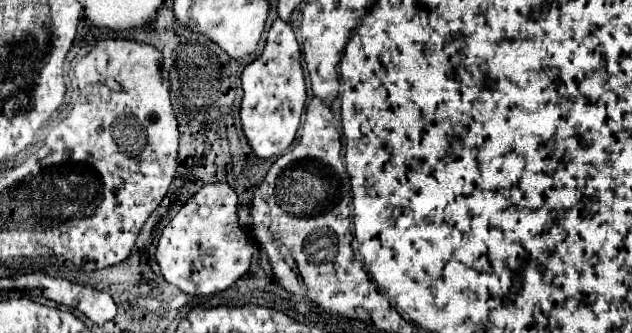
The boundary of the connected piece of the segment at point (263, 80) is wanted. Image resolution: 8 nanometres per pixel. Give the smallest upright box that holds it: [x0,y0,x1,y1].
[240,19,306,159]

